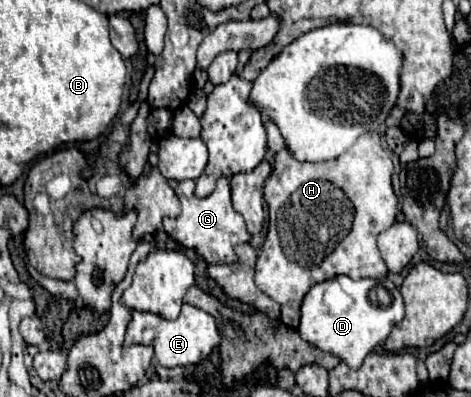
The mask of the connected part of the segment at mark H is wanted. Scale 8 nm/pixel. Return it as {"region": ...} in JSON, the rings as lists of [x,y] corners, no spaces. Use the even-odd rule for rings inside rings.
{"region":[[[373,131],[363,133],[353,143],[353,147],[349,147],[343,155],[329,161],[299,163],[289,155],[287,149],[281,149],[277,153],[273,173],[265,181],[263,190],[264,201],[269,205],[269,233],[259,253],[255,283],[263,293],[281,303],[281,321],[287,327],[299,327],[301,303],[313,285],[333,279],[337,275],[349,275],[351,279],[387,277],[389,271],[379,255],[377,237],[395,223],[397,215],[397,197],[391,187],[391,173],[393,163],[389,155],[383,151],[379,135]]]}

